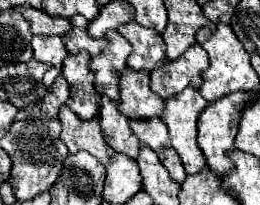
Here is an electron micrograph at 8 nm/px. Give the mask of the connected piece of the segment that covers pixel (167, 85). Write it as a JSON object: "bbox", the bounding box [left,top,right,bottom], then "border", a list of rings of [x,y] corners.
{"bbox":[150,44,208,100],"border":[[[194,44],[182,58],[168,62],[162,68],[150,72],[150,86],[162,98],[168,100],[182,92],[186,86],[200,88],[202,72],[208,68],[208,54],[200,44]]]}

